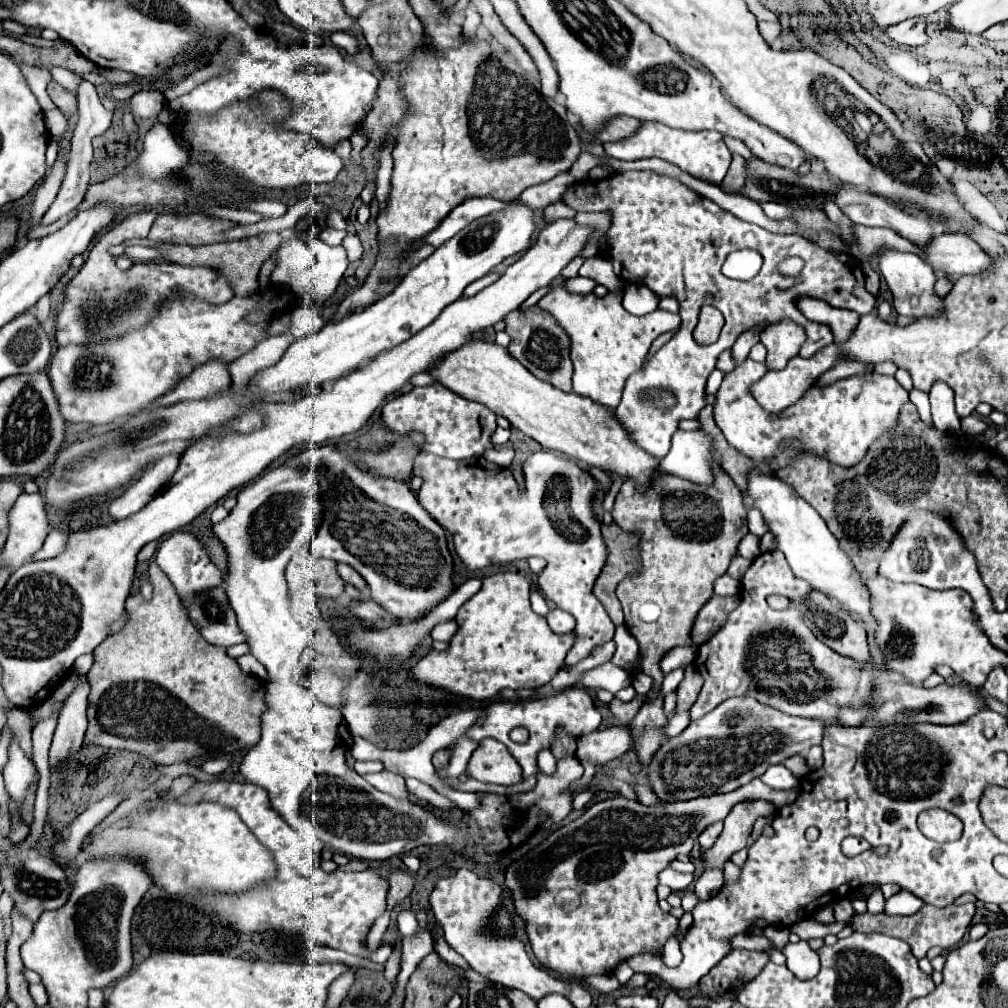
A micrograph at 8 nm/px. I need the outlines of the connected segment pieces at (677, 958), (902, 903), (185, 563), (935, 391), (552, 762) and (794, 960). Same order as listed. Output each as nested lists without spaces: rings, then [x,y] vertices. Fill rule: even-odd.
[[[669,938],[663,949],[663,961],[668,967],[677,967],[682,961],[683,955],[680,951],[679,942],[676,938]]]
[[[906,889],[898,891],[890,899],[886,899],[886,911],[888,915],[914,915],[918,913],[926,903],[920,897],[914,897],[914,893],[908,893]]]
[[[186,531],[172,533],[160,545],[160,549],[156,553],[156,563],[170,577],[170,581],[174,583],[174,587],[176,587],[180,597],[188,597],[188,595],[200,593],[204,589],[212,589],[212,587],[222,583],[222,571],[212,563],[208,551],[198,541],[198,537],[194,537],[192,533],[186,533]]]
[[[942,381],[934,383],[929,392],[932,421],[940,431],[958,431],[960,417],[954,409],[954,391]]]
[[[540,751],[538,767],[544,775],[552,775],[556,771],[556,757],[552,755],[552,751]]]
[[[800,940],[798,943],[788,943],[784,949],[780,949],[786,955],[786,965],[790,971],[798,975],[800,979],[810,979],[820,969],[818,953],[810,949],[808,943]]]

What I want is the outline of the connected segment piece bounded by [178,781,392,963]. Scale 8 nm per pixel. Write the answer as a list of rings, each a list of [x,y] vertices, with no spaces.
[[[198,781],[178,803],[198,803],[214,801],[238,811],[248,829],[256,839],[270,849],[276,861],[276,877],[262,883],[260,887],[242,895],[204,895],[204,899],[216,907],[220,919],[230,923],[238,931],[262,931],[262,929],[282,929],[284,935],[302,933],[310,943],[326,945],[332,949],[342,949],[346,953],[368,957],[376,963],[386,963],[392,949],[380,945],[378,951],[368,953],[364,939],[372,923],[386,909],[388,883],[382,881],[372,869],[360,873],[324,873],[320,867],[320,855],[326,845],[316,835],[316,825],[308,819],[298,819],[298,831],[294,831],[272,807],[268,795],[258,785],[248,785],[240,781],[218,781],[202,783]]]

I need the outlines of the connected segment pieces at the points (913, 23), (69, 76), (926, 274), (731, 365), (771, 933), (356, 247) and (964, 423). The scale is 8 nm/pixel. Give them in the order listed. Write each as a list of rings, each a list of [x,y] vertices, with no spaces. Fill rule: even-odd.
[[[912,17],[912,19],[900,21],[898,25],[890,25],[890,29],[886,29],[886,33],[898,45],[920,47],[920,45],[924,45],[928,41],[926,17]]]
[[[40,65],[42,69],[46,69],[46,71],[50,71],[50,75],[52,75],[52,79],[56,81],[56,83],[60,83],[62,87],[66,87],[68,91],[72,91],[72,93],[76,93],[76,83],[80,81],[80,77],[78,75],[74,75],[72,71],[68,71],[68,69],[62,69],[62,67],[52,67],[52,65]]]
[[[884,249],[879,253],[878,266],[881,276],[886,279],[892,291],[892,305],[898,311],[898,315],[914,315],[914,319],[922,319],[936,313],[942,307],[942,299],[934,295],[936,275],[932,267],[926,265],[916,253],[898,253],[894,249]]]
[[[726,350],[722,352],[718,358],[716,363],[716,368],[724,371],[725,373],[729,373],[735,368],[735,362],[732,357],[731,350]]]
[[[786,927],[766,929],[766,931],[764,931],[764,935],[772,939],[772,943],[774,943],[774,947],[776,947],[776,949],[780,949],[780,947],[784,947],[784,945],[788,943],[788,937],[786,937]]]
[[[348,235],[344,241],[342,241],[342,245],[344,245],[344,249],[348,251],[348,261],[358,261],[360,257],[362,257],[362,243],[360,243],[360,239],[356,237],[356,235]]]
[[[971,414],[961,419],[961,430],[970,435],[980,435],[988,429],[988,425],[977,416]]]

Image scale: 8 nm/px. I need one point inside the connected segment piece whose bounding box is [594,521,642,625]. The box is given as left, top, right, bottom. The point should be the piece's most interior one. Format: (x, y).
(623, 561)

